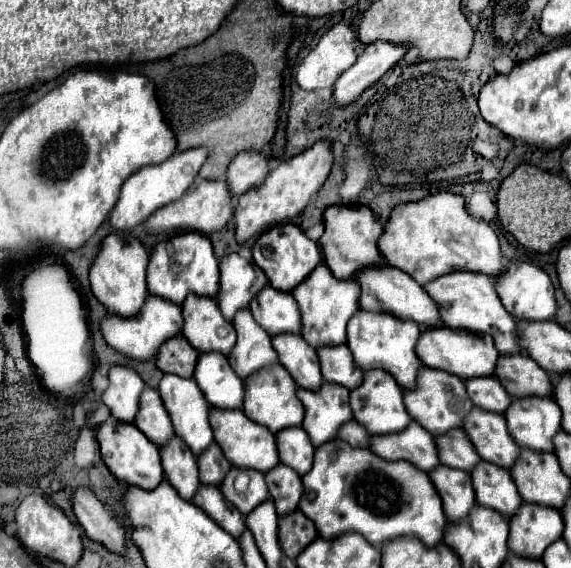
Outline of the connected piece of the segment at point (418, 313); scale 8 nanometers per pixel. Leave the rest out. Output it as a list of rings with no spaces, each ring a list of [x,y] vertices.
[[[385,264],[385,268],[369,268],[369,272],[361,272],[361,276],[357,276],[357,284],[361,284],[361,310],[389,312],[397,318],[413,320],[421,328],[443,326],[437,304],[429,298],[429,294],[409,274],[389,264]]]

